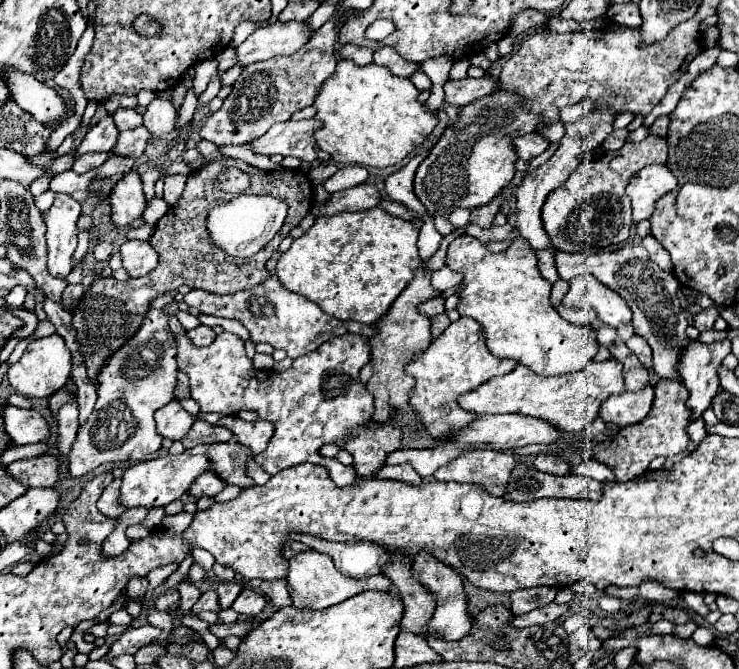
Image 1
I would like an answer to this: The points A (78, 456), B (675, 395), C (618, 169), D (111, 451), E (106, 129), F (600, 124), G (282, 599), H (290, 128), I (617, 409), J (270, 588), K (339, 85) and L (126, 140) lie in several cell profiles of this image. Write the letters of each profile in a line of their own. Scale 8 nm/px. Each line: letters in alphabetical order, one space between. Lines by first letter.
A D
B
C
E
F
G J
H
I
K
L

